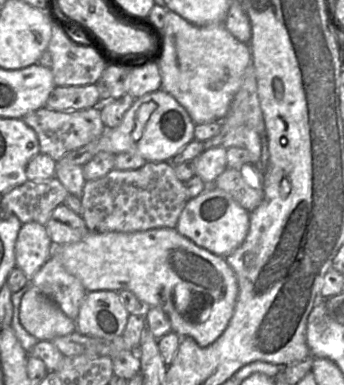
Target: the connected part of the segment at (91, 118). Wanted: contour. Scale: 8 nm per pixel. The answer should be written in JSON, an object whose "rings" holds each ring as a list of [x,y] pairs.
{"rings":[[[44,106],[26,114],[22,120],[37,134],[40,152],[50,156],[56,162],[67,153],[95,140],[105,130],[100,106],[76,111],[55,111]]]}

